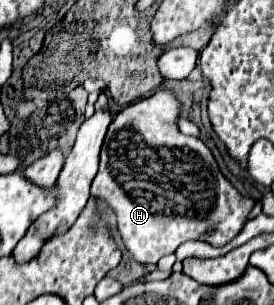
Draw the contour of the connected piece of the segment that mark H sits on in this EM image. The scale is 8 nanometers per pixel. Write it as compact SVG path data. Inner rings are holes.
M163 87L149 99L141 99L121 109L105 135L99 173L91 185L91 195L103 199L115 211L117 229L127 251L141 263L157 263L163 255L173 253L187 239L201 239L213 247L227 245L241 233L255 205L255 199L243 197L221 173L211 149L201 139L181 135L181 131L177 131L177 119L183 113L181 107L183 103L177 99L175 91ZM207 229L213 233L209 235Z

